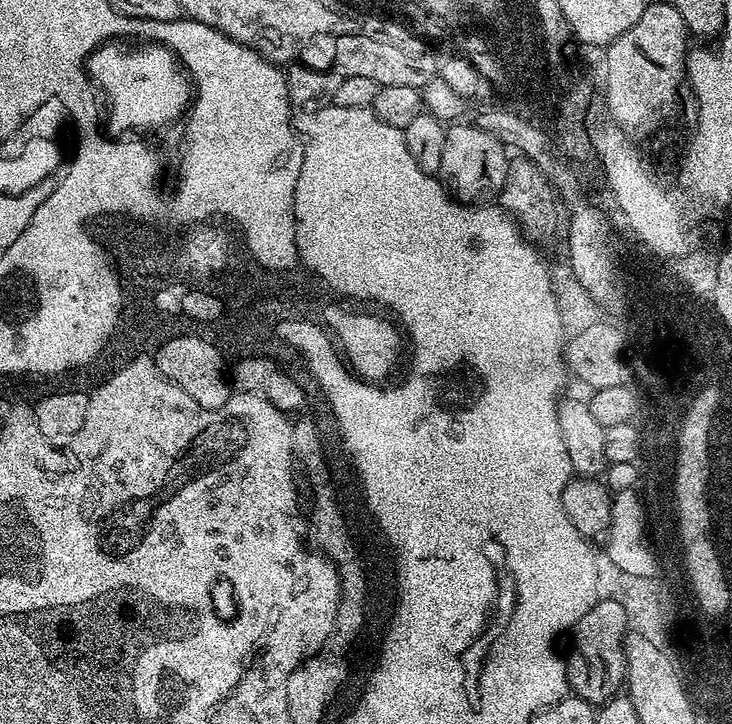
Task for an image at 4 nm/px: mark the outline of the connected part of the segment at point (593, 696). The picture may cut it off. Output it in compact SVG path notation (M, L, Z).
M597 599L584 617L571 629L572 645L566 651L568 687L593 706L605 704L625 687L626 658L624 637L629 631L626 610L616 599Z

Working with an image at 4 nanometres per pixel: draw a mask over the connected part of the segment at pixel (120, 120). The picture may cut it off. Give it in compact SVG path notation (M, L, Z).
M99 46L85 60L85 71L103 97L105 94L108 100L106 122L117 136L131 134L137 127L146 124L159 124L171 120L172 116L183 108L186 100L184 80L178 76L170 56L156 48L134 48L128 54L118 48Z

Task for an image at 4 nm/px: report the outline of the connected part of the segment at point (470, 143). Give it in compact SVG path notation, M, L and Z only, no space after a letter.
M452 122L446 128L446 146L442 149L442 166L439 175L443 183L454 193L455 199L461 202L476 202L479 196L492 202L499 197L500 190L508 172L509 153L506 145L494 134L478 130L474 122Z

